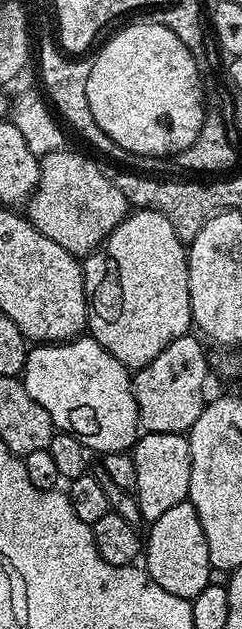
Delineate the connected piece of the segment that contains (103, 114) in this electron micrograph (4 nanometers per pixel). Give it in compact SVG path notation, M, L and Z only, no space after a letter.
M151 21L151 23L131 23L128 27L121 28L120 31L100 49L99 56L94 56L94 58L91 59L91 72L89 73L89 85L87 86L89 109L93 109L93 121L97 121L99 128L101 128L118 147L125 149L128 156L167 155L167 157L173 157L178 151L189 149L189 145L193 145L193 141L197 141L197 133L201 133L205 98L203 99L203 83L199 79L202 79L201 73L197 69L197 65L193 61L189 49L185 49L185 45L181 45L181 37L177 37L177 33L173 33L173 29L169 29L157 21Z

